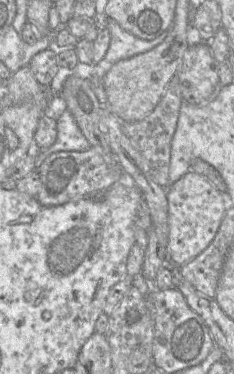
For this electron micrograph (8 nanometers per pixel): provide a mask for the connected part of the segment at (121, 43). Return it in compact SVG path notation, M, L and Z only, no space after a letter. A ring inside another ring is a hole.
M109 19L107 28L110 32L110 45L104 59L112 64L153 49L161 44L171 31L170 27L155 39L144 40L124 30L113 19Z

